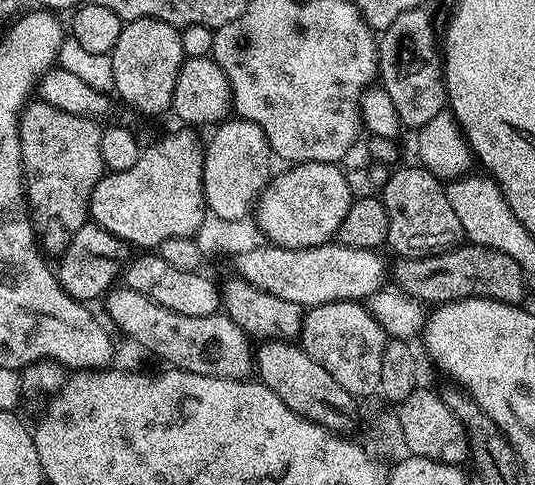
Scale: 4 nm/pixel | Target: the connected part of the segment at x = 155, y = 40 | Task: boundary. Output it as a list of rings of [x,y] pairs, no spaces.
[[[154,18],[125,22],[112,52],[115,94],[145,114],[161,114],[173,104],[175,76],[185,58],[181,30]]]

